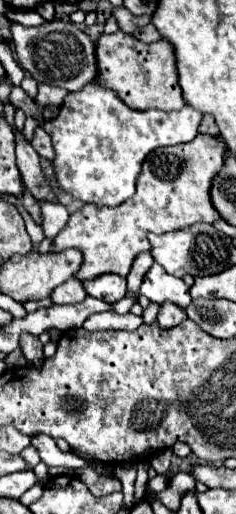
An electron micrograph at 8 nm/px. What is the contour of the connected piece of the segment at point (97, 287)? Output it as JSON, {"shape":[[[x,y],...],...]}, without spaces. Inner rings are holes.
{"shape":[[[103,274],[103,276],[97,276],[95,280],[83,280],[81,284],[89,296],[105,300],[109,304],[121,300],[127,292],[125,278],[115,276],[115,274]]]}

